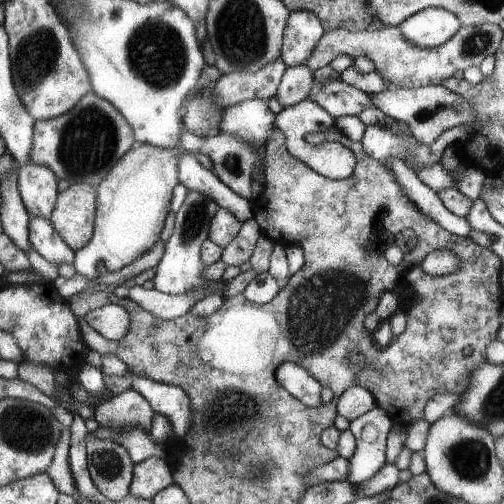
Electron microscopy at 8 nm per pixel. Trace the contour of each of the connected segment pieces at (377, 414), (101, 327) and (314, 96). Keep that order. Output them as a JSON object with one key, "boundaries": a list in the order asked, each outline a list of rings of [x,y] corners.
{"boundaries":[[[[378,406],[351,420],[349,429],[354,433],[357,447],[349,458],[350,484],[370,480],[386,462],[387,438],[395,425],[389,414]]],[[[114,303],[90,311],[85,320],[95,333],[105,334],[113,340],[120,340],[128,332],[132,321],[129,312],[123,306]]],[[[342,80],[329,81],[325,85],[314,81],[308,99],[323,106],[334,118],[342,115],[359,116],[363,110],[374,107],[369,94]]]]}

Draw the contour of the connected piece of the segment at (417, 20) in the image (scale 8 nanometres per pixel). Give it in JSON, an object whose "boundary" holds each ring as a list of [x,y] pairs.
{"boundary":[[[436,7],[418,11],[400,24],[404,40],[422,48],[434,48],[446,43],[461,26],[459,17],[454,13]]]}

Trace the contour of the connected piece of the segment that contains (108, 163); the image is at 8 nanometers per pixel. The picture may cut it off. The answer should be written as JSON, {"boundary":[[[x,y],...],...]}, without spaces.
{"boundary":[[[91,90],[67,113],[36,122],[30,163],[51,168],[59,179],[66,179],[70,184],[96,186],[135,144],[135,129],[127,117],[111,101]]]}

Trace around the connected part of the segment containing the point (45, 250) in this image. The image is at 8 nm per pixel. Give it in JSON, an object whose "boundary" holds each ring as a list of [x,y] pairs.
{"boundary":[[[31,217],[30,241],[32,248],[55,266],[73,264],[75,251],[64,242],[50,219]]]}

